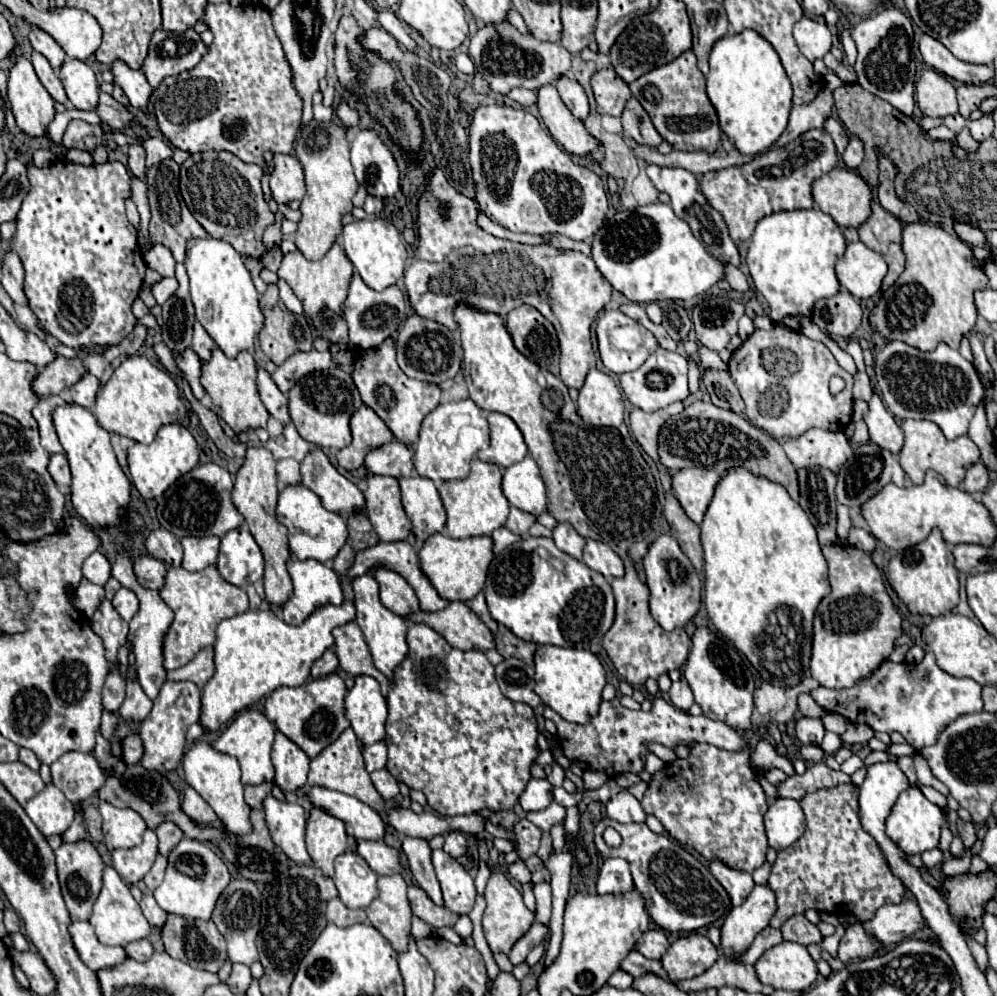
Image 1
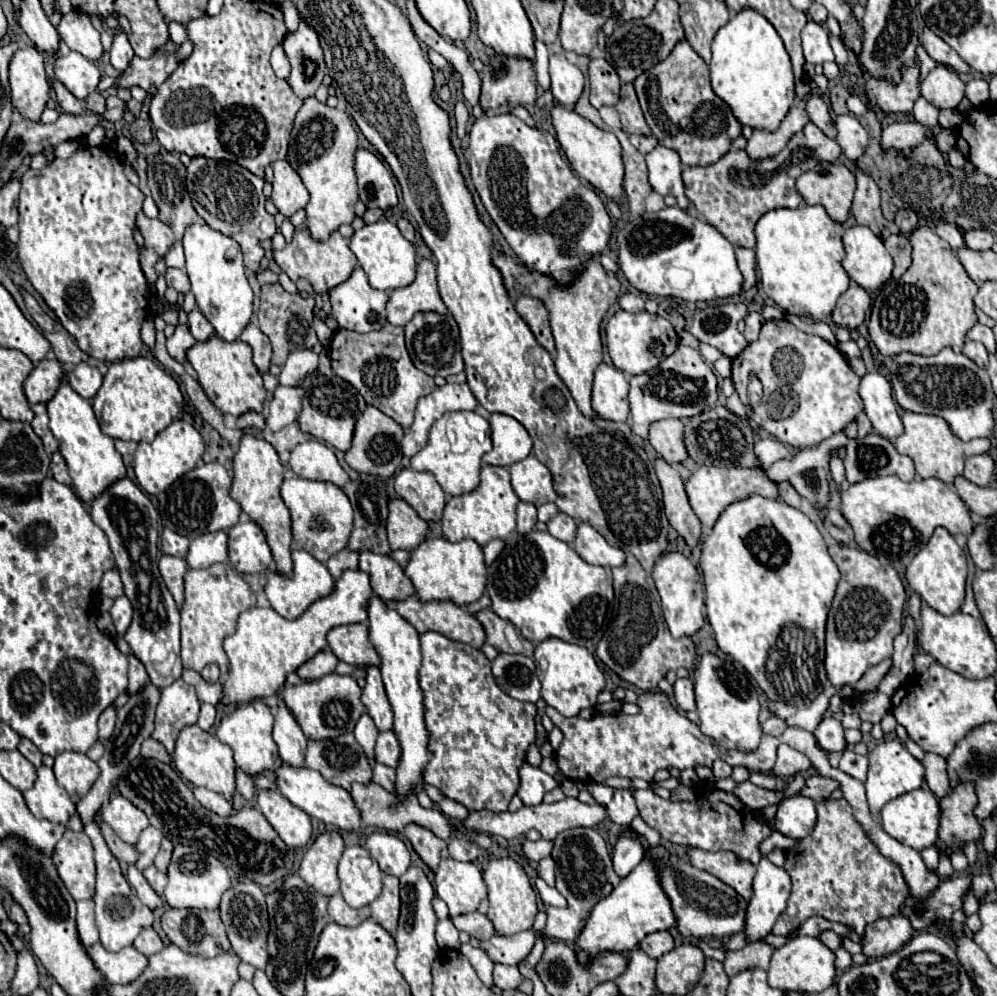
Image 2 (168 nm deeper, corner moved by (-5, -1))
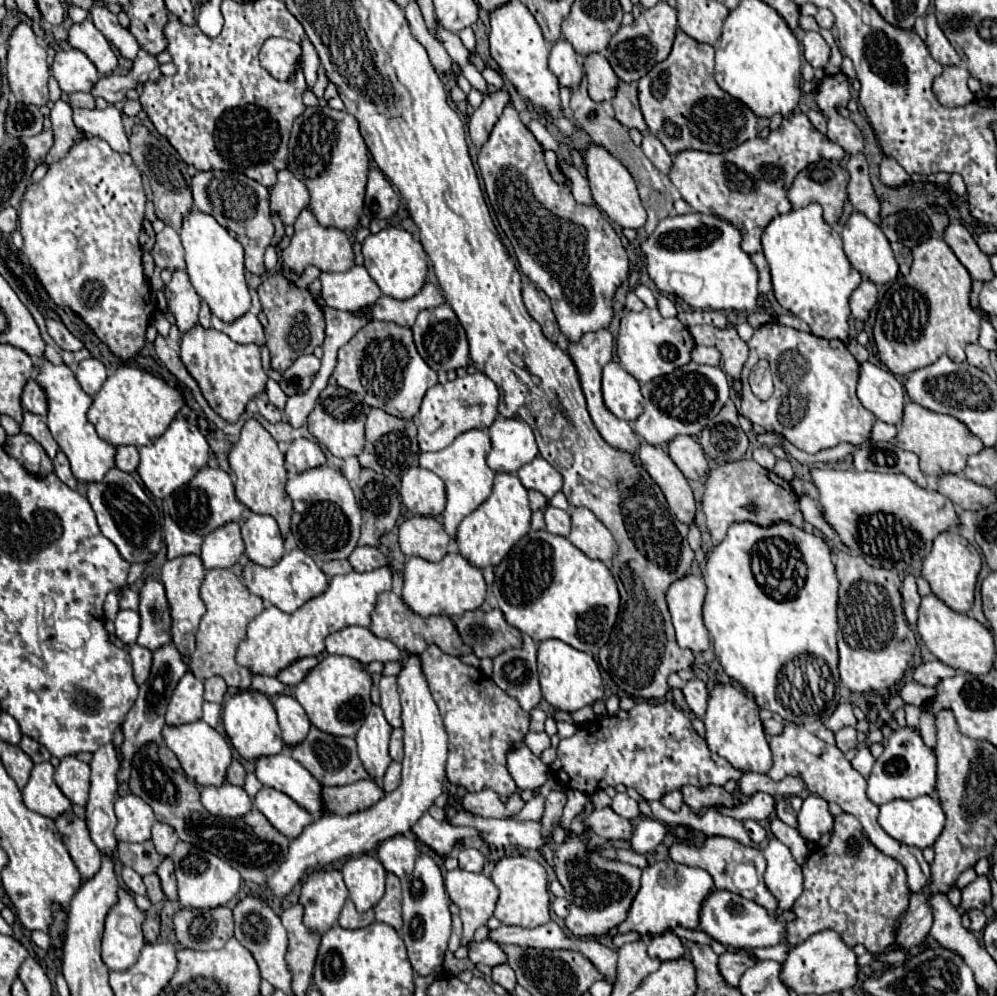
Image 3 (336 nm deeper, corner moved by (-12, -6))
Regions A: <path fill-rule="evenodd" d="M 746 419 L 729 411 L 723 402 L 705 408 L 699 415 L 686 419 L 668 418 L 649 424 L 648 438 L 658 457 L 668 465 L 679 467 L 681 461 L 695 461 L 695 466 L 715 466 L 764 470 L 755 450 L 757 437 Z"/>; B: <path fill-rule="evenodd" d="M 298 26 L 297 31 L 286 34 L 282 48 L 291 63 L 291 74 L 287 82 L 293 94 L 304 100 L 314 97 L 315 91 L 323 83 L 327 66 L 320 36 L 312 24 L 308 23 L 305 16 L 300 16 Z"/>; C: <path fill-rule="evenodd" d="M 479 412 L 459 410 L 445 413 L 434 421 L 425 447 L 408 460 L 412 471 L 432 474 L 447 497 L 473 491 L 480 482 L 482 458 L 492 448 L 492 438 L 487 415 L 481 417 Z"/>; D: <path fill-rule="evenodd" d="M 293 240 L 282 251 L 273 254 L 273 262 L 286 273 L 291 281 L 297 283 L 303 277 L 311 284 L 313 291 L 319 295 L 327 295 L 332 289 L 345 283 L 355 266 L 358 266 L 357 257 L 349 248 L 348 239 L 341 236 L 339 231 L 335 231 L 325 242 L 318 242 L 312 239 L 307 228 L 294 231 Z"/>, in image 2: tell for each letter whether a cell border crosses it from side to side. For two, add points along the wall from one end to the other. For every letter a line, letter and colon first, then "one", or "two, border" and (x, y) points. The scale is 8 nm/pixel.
A: two, border (685, 419), (681, 441), (689, 460)
B: one
C: one
D: one

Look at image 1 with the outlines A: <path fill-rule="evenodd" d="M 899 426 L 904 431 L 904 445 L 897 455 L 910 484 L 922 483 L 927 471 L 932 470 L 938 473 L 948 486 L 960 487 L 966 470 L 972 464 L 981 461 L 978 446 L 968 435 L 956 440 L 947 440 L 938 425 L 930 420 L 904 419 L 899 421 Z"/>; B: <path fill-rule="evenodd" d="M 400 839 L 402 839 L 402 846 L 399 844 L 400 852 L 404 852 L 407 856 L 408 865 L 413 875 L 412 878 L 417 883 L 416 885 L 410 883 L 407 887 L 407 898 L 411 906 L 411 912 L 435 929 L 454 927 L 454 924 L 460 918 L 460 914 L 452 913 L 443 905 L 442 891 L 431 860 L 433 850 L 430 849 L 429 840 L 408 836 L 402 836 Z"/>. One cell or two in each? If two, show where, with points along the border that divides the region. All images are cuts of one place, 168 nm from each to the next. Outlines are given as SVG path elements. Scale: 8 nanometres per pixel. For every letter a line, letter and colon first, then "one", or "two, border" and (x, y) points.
A: one
B: two, border (416, 885), (433, 901), (442, 905)

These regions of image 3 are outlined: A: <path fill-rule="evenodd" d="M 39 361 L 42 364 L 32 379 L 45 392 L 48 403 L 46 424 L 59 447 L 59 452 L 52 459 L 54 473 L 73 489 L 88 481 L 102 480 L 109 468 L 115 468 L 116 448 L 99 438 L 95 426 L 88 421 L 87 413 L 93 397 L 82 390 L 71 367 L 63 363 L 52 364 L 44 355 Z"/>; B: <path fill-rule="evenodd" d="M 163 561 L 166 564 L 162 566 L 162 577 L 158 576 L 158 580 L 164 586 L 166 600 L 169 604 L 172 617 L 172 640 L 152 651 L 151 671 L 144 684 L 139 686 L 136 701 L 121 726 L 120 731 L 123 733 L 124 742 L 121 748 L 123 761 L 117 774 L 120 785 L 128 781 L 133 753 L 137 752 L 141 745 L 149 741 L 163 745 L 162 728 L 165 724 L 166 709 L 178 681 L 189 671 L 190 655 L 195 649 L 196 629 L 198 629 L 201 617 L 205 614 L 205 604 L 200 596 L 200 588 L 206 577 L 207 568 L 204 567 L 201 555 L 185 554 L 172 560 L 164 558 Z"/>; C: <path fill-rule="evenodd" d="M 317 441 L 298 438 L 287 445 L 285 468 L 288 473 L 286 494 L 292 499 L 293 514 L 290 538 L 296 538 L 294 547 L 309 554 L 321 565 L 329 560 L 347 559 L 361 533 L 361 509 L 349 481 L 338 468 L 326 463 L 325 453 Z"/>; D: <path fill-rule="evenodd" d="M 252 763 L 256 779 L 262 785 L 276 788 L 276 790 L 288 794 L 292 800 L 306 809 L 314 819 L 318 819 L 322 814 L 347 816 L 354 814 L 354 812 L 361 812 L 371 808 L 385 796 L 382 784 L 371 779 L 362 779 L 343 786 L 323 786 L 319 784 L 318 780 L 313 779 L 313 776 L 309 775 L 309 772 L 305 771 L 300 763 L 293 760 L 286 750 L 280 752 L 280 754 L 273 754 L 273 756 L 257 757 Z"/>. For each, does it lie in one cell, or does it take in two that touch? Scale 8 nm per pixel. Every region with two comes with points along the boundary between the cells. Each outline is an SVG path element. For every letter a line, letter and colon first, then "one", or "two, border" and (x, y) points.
A: two, border (59, 451), (67, 458), (70, 471), (80, 484)
B: two, border (171, 640), (179, 652), (187, 664)
C: two, border (327, 463), (315, 464), (301, 472), (288, 476)
D: two, border (322, 785), (317, 793), (320, 797), (320, 811), (322, 813)

